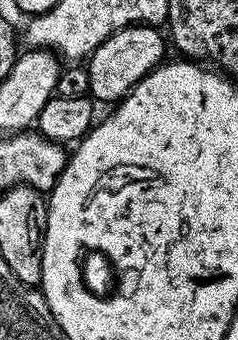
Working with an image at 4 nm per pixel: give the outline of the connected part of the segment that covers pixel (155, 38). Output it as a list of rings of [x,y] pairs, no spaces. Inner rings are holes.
[[[128,25],[106,38],[86,61],[89,94],[97,102],[119,103],[123,101],[127,93],[147,73],[151,73],[165,60],[164,41],[166,45],[166,37],[163,32],[162,34],[160,32],[161,30],[154,25]]]

